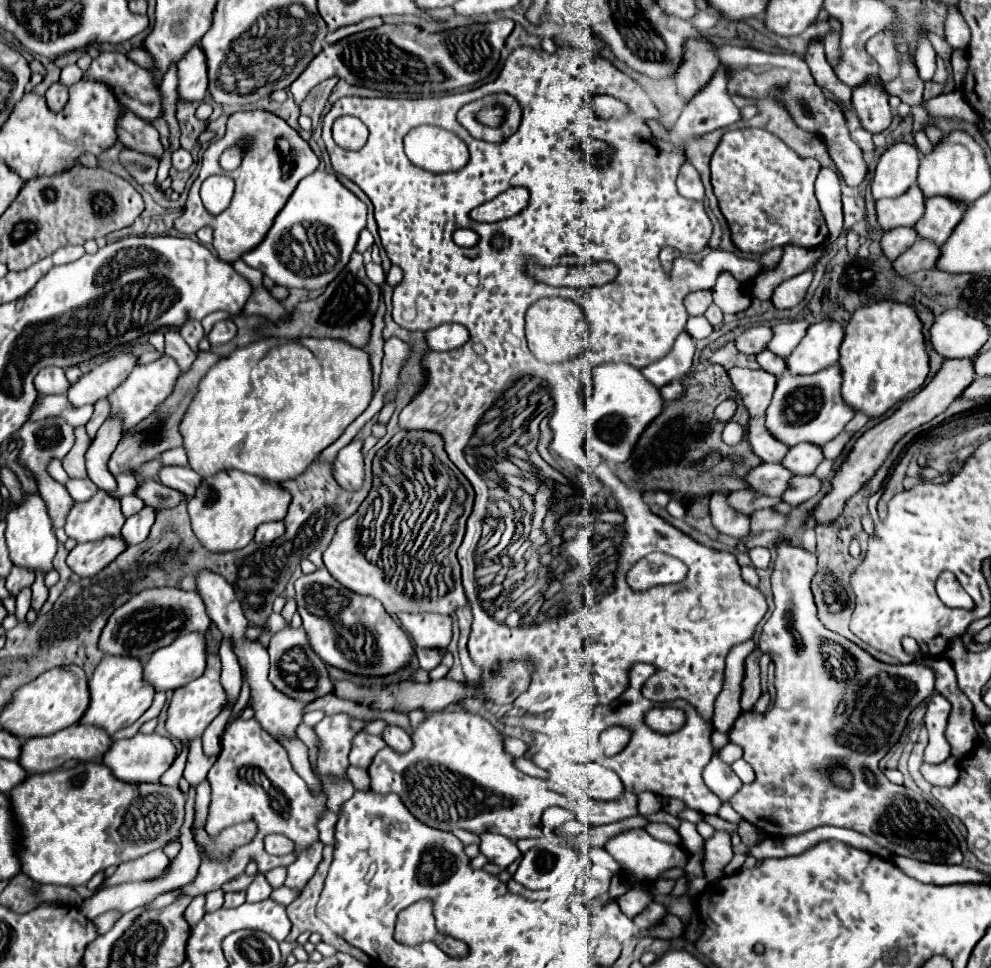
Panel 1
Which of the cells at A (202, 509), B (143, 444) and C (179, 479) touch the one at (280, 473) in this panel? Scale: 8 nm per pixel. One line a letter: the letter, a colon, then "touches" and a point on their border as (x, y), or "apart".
A: touches (244, 472)
B: touches (193, 399)
C: touches (195, 471)

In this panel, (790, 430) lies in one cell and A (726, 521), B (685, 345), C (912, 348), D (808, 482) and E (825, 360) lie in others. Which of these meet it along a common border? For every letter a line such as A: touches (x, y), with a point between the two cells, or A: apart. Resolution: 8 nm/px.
A: apart
B: apart
C: touches (840, 390)
D: apart
E: touches (811, 373)

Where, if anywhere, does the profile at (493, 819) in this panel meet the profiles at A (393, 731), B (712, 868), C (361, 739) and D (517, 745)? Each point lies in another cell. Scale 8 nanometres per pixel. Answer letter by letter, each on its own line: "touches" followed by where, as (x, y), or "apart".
A: touches (399, 751)
B: apart
C: touches (375, 756)
D: touches (504, 747)

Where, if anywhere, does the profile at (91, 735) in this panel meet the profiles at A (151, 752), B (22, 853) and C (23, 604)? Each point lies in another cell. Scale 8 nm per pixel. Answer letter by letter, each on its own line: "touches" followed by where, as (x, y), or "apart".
A: touches (107, 750)
B: touches (45, 772)
C: apart

